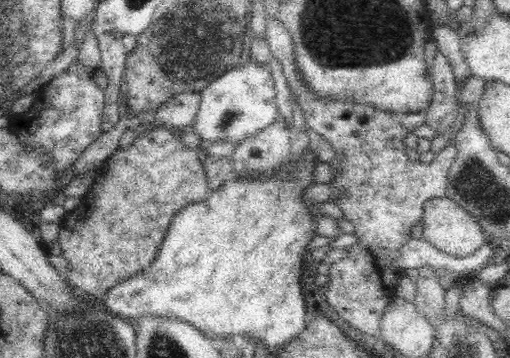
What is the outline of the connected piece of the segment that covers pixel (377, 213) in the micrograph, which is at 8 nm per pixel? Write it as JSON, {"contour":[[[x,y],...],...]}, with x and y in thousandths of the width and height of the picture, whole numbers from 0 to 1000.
{"contour":[[[524,47],[522,61],[520,112],[527,126],[531,156],[553,184],[553,204],[567,240],[567,257],[573,263],[573,279],[588,293],[602,355],[629,380],[653,419],[655,433],[643,450],[653,497],[645,511],[655,534],[651,567],[659,567],[671,584],[675,609],[692,628],[694,662],[702,662],[690,687],[675,693],[675,718],[649,737],[635,793],[639,802],[635,827],[663,883],[682,902],[682,911],[690,911],[710,933],[743,944],[743,905],[757,858],[773,827],[773,793],[794,768],[796,749],[778,740],[778,709],[806,668],[806,640],[824,620],[833,564],[875,550],[880,469],[896,433],[894,383],[880,391],[861,430],[851,430],[847,450],[837,461],[800,444],[792,422],[796,413],[792,385],[802,369],[808,372],[812,358],[792,355],[788,344],[780,344],[778,318],[737,304],[729,293],[694,282],[635,288],[620,277],[616,260],[592,232],[592,209],[584,204],[584,187],[576,176],[571,98],[537,47]]]}

